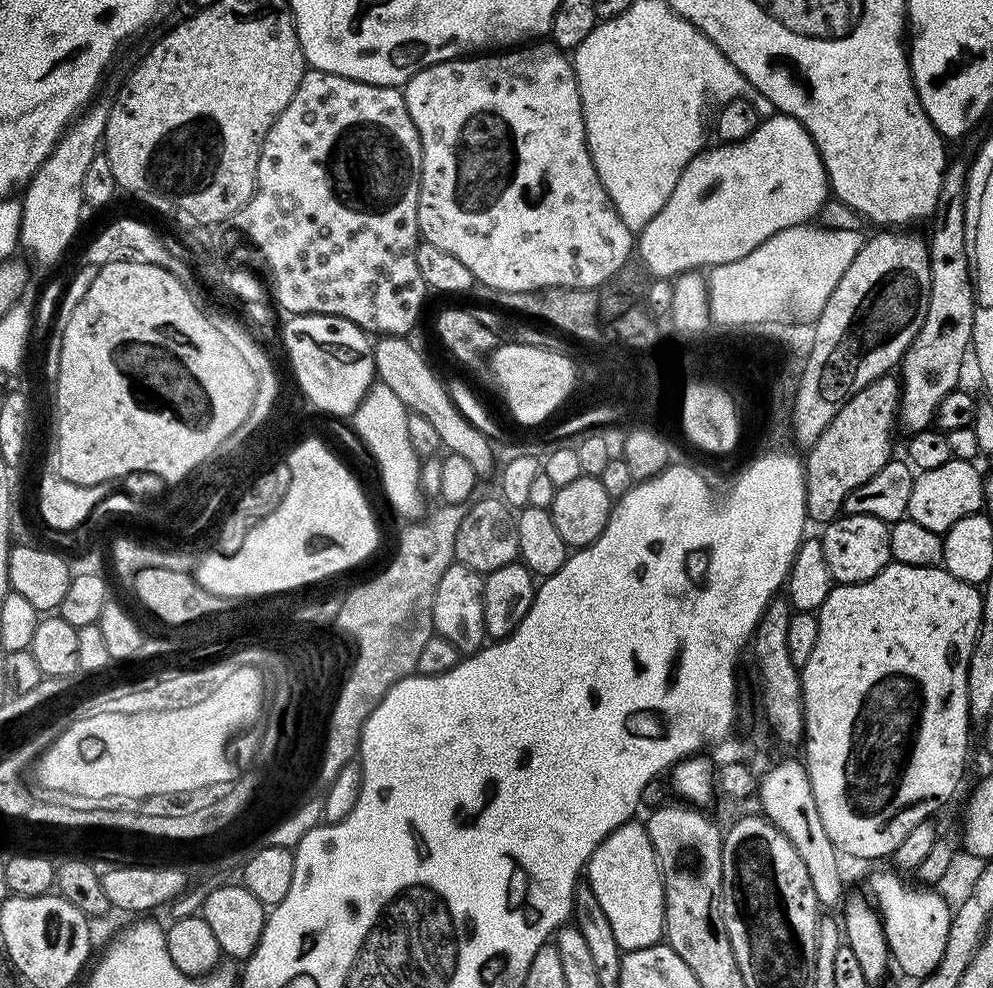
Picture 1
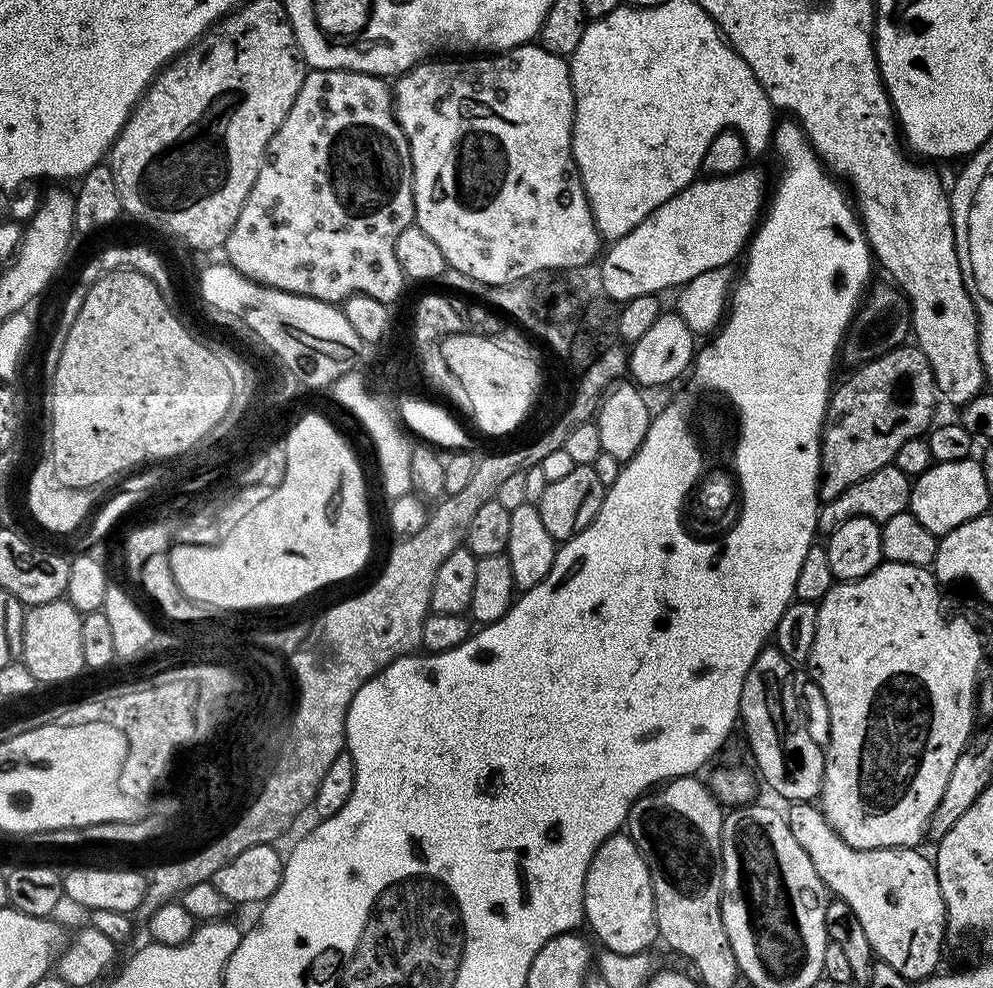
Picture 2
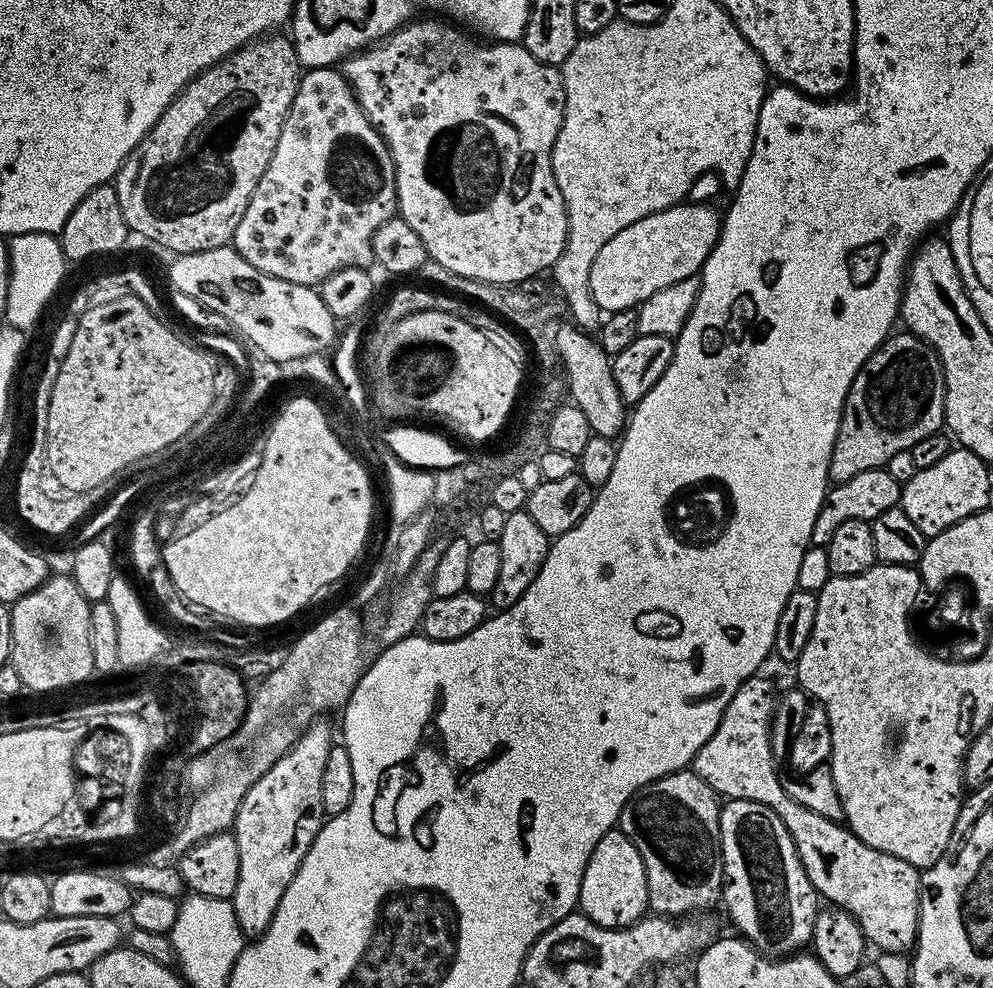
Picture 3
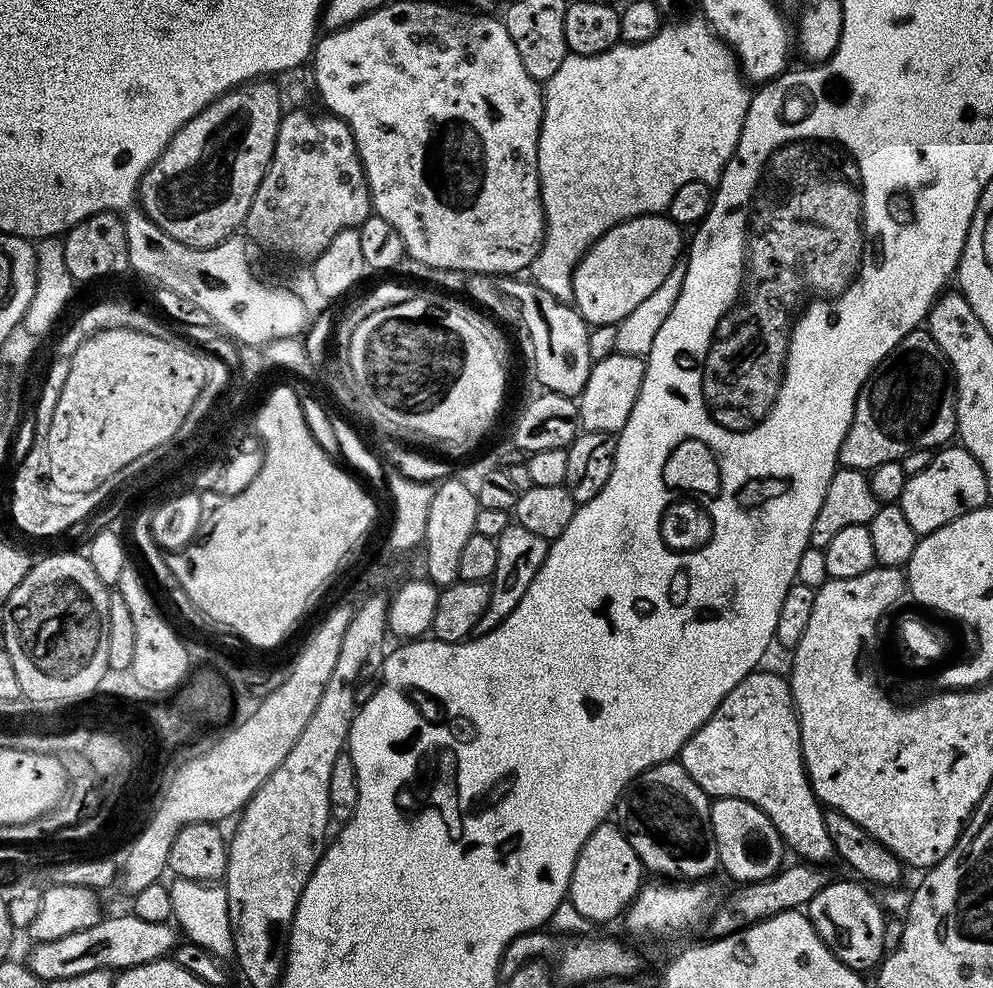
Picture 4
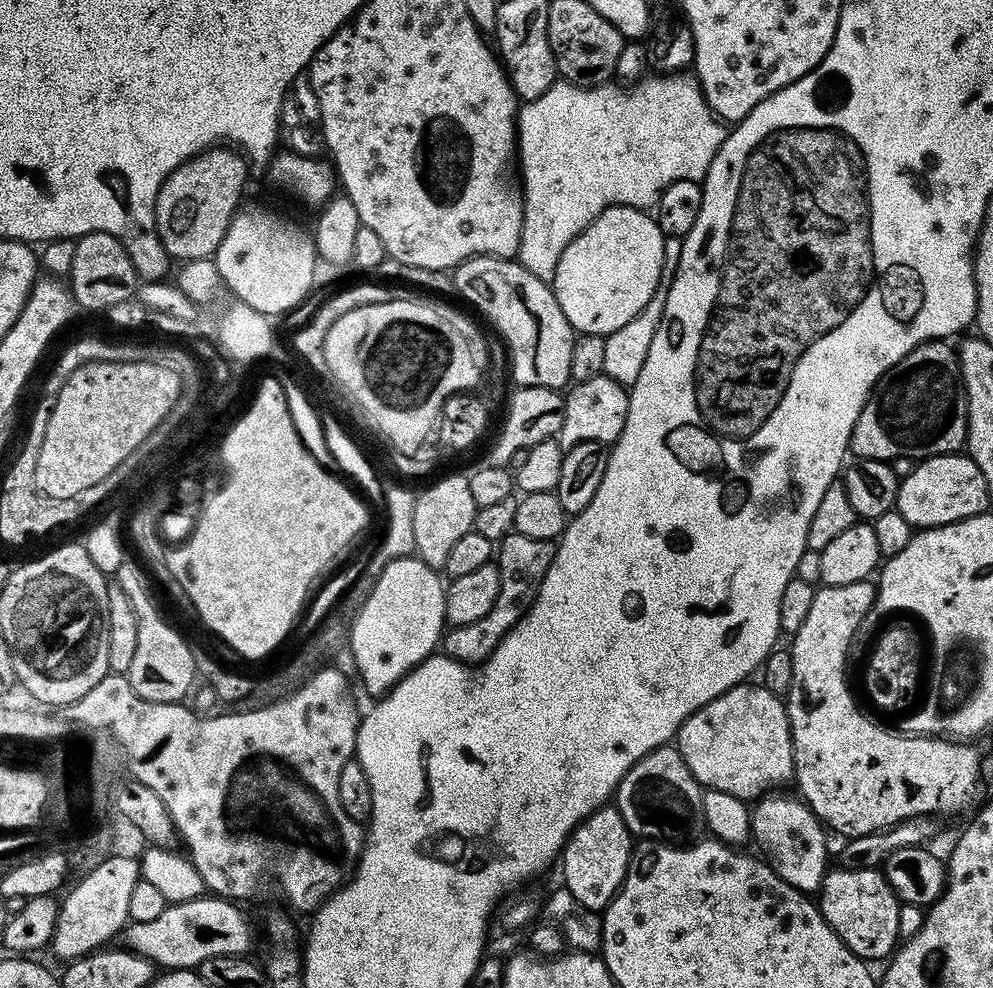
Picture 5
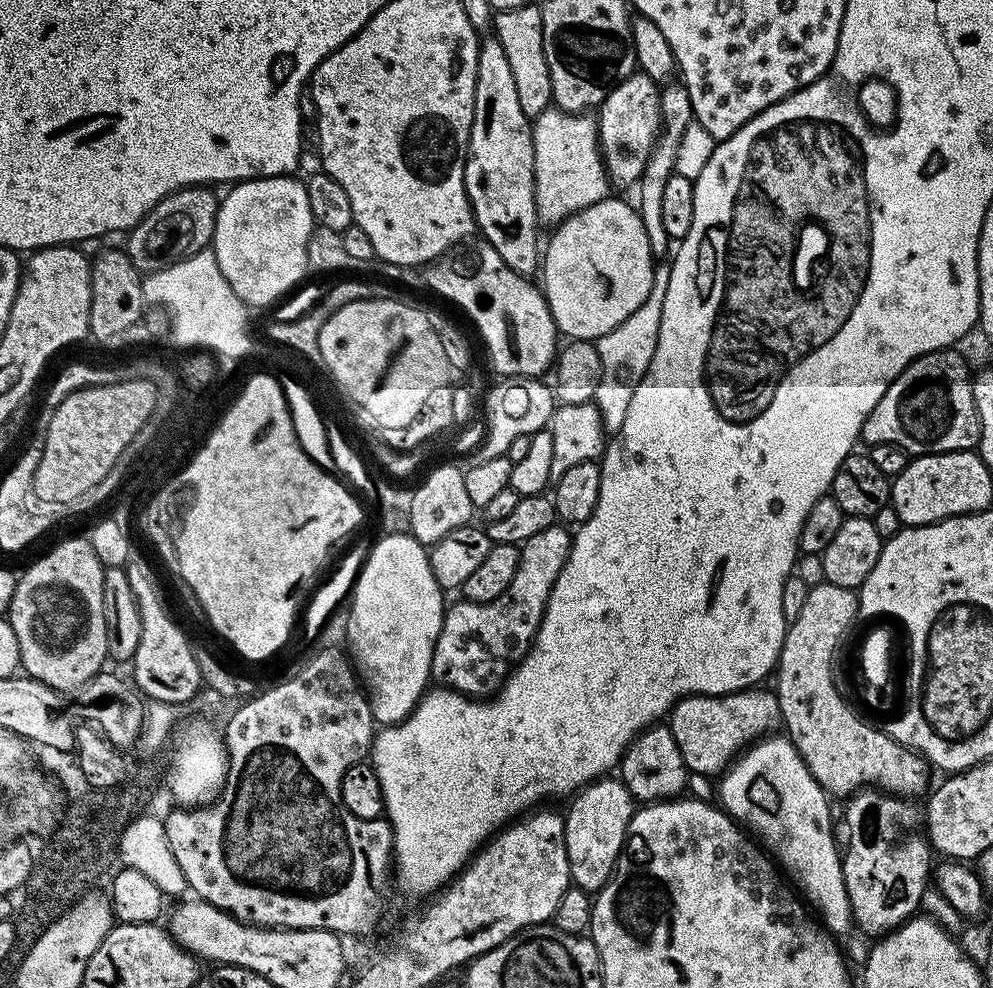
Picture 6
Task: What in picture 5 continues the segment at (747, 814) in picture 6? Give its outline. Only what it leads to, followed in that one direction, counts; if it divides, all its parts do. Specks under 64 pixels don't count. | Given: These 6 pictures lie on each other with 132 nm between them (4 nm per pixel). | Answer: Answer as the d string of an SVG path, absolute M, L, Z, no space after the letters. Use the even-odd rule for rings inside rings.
M765 794L755 801L751 809L751 839L760 843L759 851L763 859L767 860L772 869L790 886L805 894L819 893L820 884L830 868L828 840L824 837L826 829L818 817L808 809L803 799L795 795L776 795L780 794Z

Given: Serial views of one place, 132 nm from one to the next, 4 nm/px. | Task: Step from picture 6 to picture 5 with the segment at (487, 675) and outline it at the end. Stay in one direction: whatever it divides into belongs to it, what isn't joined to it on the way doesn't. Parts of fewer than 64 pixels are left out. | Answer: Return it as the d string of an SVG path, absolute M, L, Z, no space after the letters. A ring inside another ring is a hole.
M515 530L505 540L499 541L494 556L495 563L500 565L502 578L502 586L498 586L498 602L494 602L494 610L490 610L486 618L478 618L478 622L470 622L470 626L449 627L442 636L443 655L460 660L463 664L481 664L530 610L542 586L542 578L546 578L546 570L550 570L550 562L554 562L555 553L556 544L553 541L526 538L526 534L518 534Z

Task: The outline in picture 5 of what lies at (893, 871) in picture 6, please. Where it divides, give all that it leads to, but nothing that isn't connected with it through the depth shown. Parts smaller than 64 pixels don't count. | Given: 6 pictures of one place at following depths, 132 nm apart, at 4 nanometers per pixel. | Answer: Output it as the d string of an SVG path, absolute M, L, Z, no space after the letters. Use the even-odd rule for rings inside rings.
M840 866L837 869L837 872L829 871L820 884L818 907L822 918L826 918L834 934L838 934L838 938L842 938L848 949L861 960L873 962L891 957L900 940L898 918L902 901L896 897L880 868Z

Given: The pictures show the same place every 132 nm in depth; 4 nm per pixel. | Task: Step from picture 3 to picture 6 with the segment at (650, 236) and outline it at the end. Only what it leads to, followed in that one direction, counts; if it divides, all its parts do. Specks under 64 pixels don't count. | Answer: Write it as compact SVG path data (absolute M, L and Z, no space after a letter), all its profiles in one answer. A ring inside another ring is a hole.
M605 198L597 202L594 206L586 206L586 210L582 210L581 212L575 212L573 216L567 216L561 224L555 225L554 231L556 232L553 234L552 237L549 238L548 244L546 240L546 247L543 249L542 252L542 276L544 272L544 284L542 283L542 291L547 299L548 302L548 309L550 310L550 314L554 318L554 322L556 323L557 329L561 333L565 332L565 337L574 339L574 340L590 340L590 341L597 341L600 339L601 336L605 336L606 334L610 334L610 330L614 330L614 326L618 326L622 322L626 322L626 318L630 318L630 314L634 314L634 310L638 310L638 306L642 306L642 302L646 302L646 294L650 294L654 291L654 284L652 284L652 263L654 263L654 257L652 251L650 250L650 238L646 238L646 226L642 226L642 218L640 217L639 211L635 207L632 208L630 205L627 204L624 200L612 200L613 198Z

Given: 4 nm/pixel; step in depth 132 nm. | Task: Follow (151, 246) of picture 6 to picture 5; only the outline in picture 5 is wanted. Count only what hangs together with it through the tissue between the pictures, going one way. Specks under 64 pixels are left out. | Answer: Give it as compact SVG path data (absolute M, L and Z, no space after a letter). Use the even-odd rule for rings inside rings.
M217 146L200 152L162 182L156 199L156 229L173 261L215 257L231 220L241 207L240 195L248 180L247 159L235 147Z

